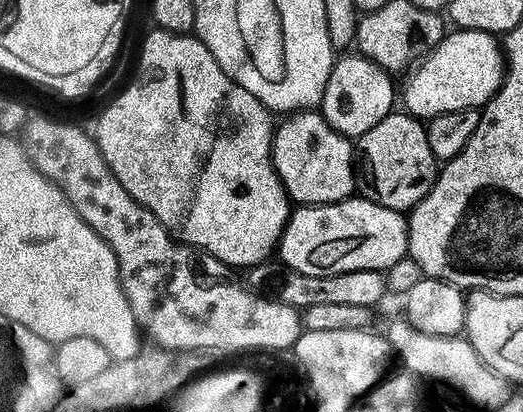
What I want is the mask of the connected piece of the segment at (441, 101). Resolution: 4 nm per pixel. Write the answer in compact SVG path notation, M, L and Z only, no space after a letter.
M455 29L452 30L452 35L447 35L443 40L440 41L439 44L436 45L435 48L432 49L431 52L428 53L427 56L424 57L423 60L420 61L419 64L416 62L414 64L415 72L412 73L411 76L407 79L407 88L404 91L401 91L401 101L403 97L403 103L405 106L406 114L415 116L416 119L420 121L429 121L433 117L437 117L441 113L445 113L446 111L466 111L468 109L478 108L480 105L487 102L488 99L494 95L496 89L498 89L499 84L503 81L503 73L505 70L505 55L501 50L501 43L498 38L490 31L472 31L470 29Z

